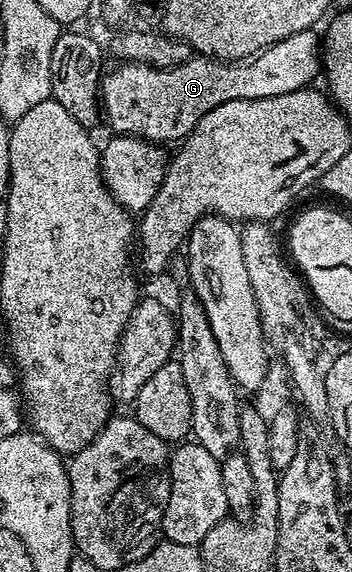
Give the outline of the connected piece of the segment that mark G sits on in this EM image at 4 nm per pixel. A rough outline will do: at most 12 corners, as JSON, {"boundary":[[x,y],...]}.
{"boundary":[[321,36],[250,60],[119,62],[101,80],[112,133],[182,141],[209,110],[321,72]]}

